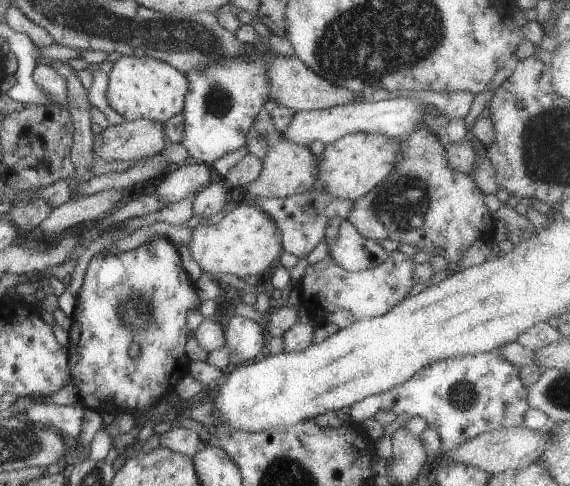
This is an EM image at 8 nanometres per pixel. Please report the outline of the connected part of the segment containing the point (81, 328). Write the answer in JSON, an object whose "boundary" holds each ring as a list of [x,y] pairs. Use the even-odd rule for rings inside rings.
{"boundary":[[[153,236],[147,239],[143,245],[135,247],[131,251],[97,254],[89,261],[85,276],[83,277],[83,283],[81,283],[81,289],[79,289],[79,293],[75,296],[75,305],[71,315],[72,324],[68,331],[69,348],[67,350],[70,381],[76,388],[77,402],[81,403],[87,410],[94,410],[106,418],[118,413],[149,410],[164,395],[172,393],[176,382],[187,374],[187,365],[189,365],[190,360],[187,356],[187,351],[185,351],[185,343],[187,343],[187,336],[190,332],[185,322],[186,313],[198,311],[202,300],[195,295],[195,285],[184,271],[176,249],[177,247],[171,244],[170,240],[166,240],[164,236]],[[132,343],[136,343],[139,347],[139,355],[135,358],[129,357],[128,354],[129,346]]]}

